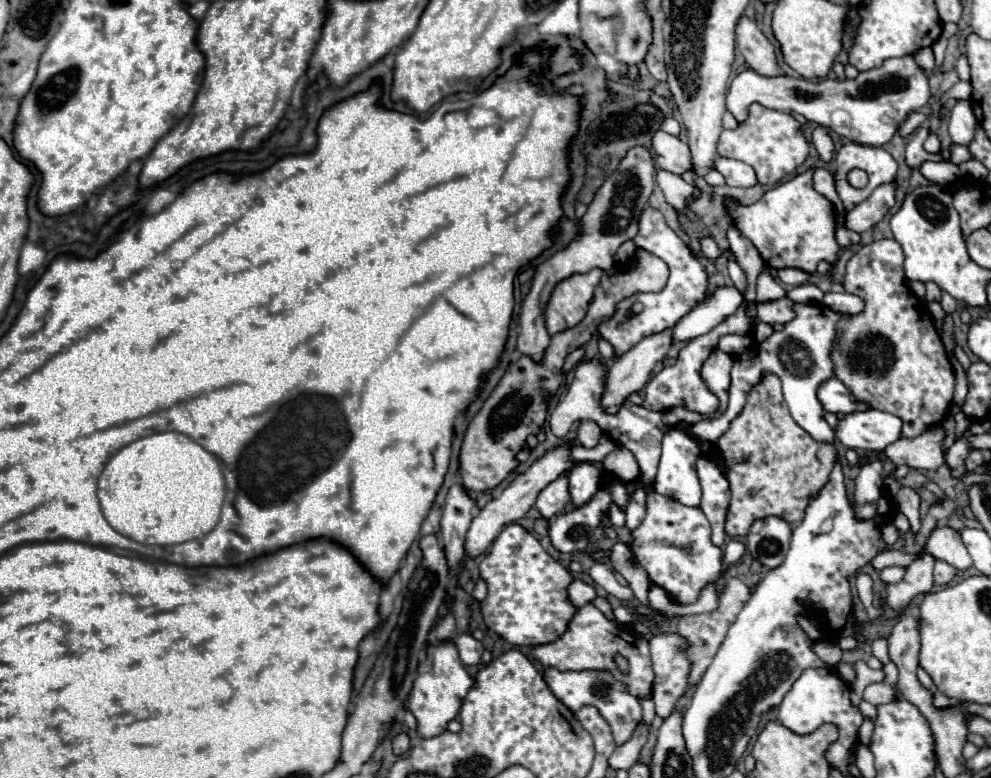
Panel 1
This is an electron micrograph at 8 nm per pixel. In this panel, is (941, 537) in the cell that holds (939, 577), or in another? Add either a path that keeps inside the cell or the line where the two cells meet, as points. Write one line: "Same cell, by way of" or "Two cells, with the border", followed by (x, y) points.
Two cells, with the border (937, 561), (944, 560), (944, 562), (948, 562), (948, 564), (951, 564), (952, 566), (954, 566), (954, 568), (957, 568), (957, 571), (959, 573)

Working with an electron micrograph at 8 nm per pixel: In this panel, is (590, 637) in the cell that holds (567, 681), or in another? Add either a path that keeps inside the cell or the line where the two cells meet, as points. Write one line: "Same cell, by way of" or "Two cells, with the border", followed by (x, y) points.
Two cells, with the border (545, 669), (551, 667), (557, 668), (559, 671), (604, 669), (610, 671), (616, 680), (623, 682), (628, 687), (631, 695), (641, 699)

